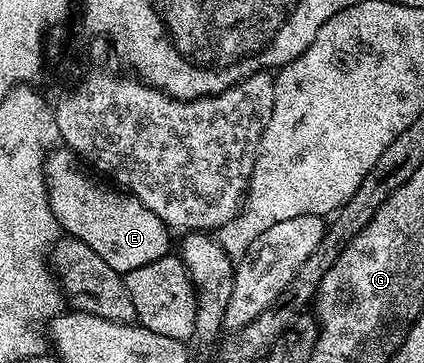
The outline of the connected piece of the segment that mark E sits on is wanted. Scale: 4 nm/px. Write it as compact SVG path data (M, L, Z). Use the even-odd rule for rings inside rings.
M57 147L44 158L44 182L48 188L48 198L50 199L50 209L54 211L56 222L67 236L76 237L86 247L98 251L114 271L122 275L134 271L134 267L142 267L146 263L154 263L158 259L169 256L168 236L170 230L154 211L147 209L142 202L133 197L127 191L119 188L103 189L100 185L95 185L86 174L83 173L81 162L75 153L67 147Z

